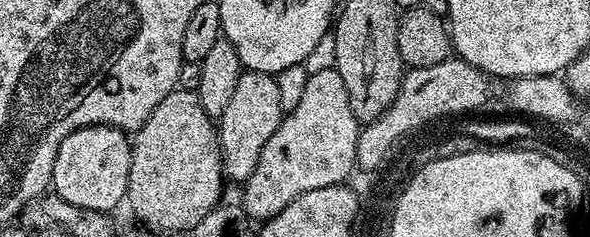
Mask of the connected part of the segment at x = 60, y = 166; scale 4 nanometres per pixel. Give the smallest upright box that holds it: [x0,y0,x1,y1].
[52,125,132,213]

